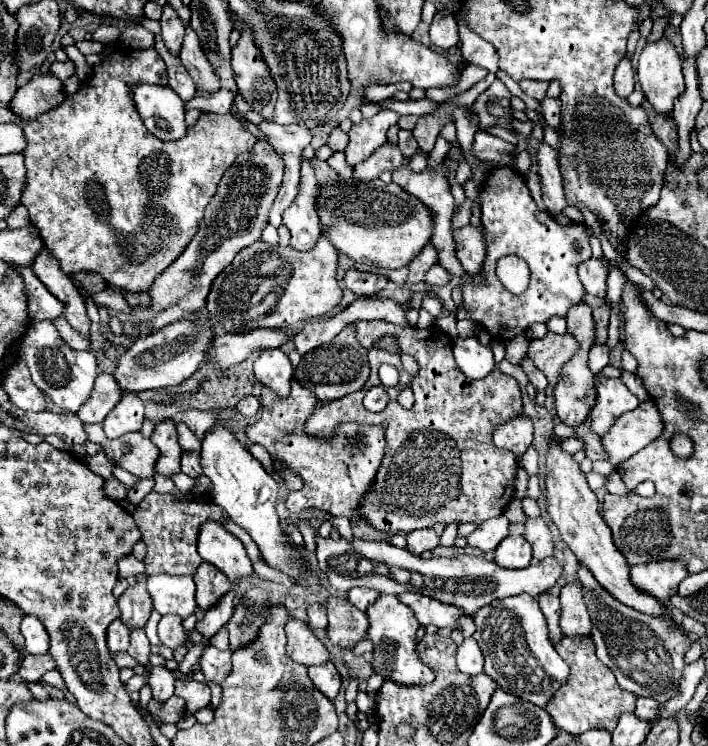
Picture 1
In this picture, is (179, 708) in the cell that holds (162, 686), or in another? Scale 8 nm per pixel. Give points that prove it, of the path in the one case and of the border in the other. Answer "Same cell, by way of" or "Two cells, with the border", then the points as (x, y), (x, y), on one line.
Two cells, with the border (153, 699), (155, 700), (155, 703), (164, 703), (171, 699), (173, 695), (175, 695)

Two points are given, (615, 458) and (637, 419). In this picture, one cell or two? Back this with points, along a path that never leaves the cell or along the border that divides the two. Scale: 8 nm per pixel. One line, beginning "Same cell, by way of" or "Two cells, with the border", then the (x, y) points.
Same cell, by way of (622, 438)

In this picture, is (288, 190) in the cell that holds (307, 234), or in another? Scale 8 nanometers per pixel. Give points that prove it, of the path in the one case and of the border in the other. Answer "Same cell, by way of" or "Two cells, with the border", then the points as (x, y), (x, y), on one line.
Two cells, with the border (283, 224), (283, 213), (290, 207), (290, 204), (298, 195), (301, 160)

